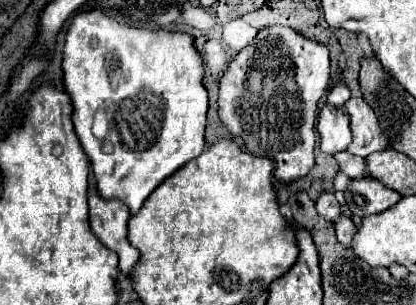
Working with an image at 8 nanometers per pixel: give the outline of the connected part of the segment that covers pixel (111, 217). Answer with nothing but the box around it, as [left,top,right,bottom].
[89,191,141,277]

